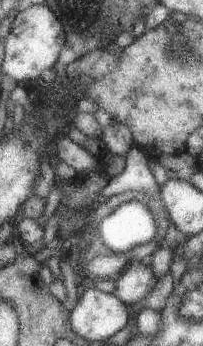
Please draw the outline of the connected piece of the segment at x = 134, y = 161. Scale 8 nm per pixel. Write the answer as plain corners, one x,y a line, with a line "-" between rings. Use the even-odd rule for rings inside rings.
134,143
134,147
125,157
127,159
126,169
118,176
110,178
109,184
102,190
102,198
108,199
120,193
138,191
148,194
152,199
159,198
162,193
162,185
158,183
152,167
146,147
140,143

